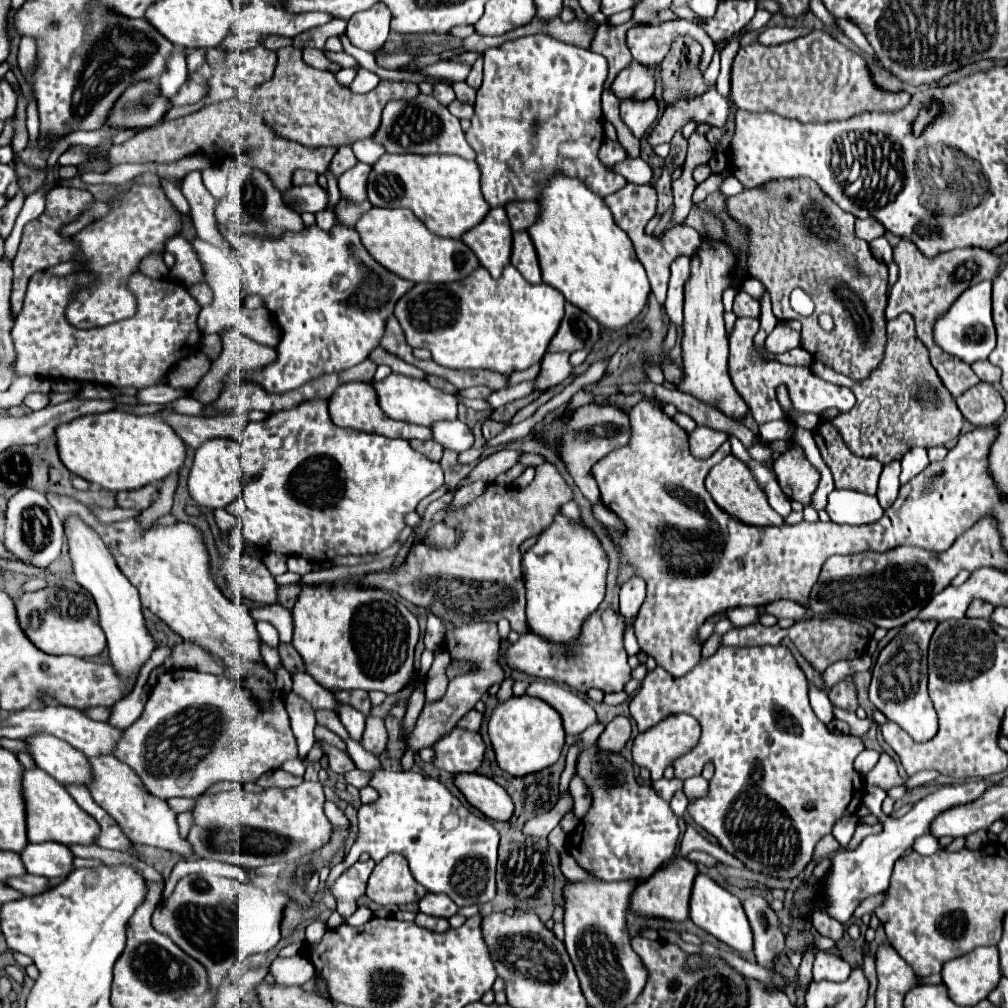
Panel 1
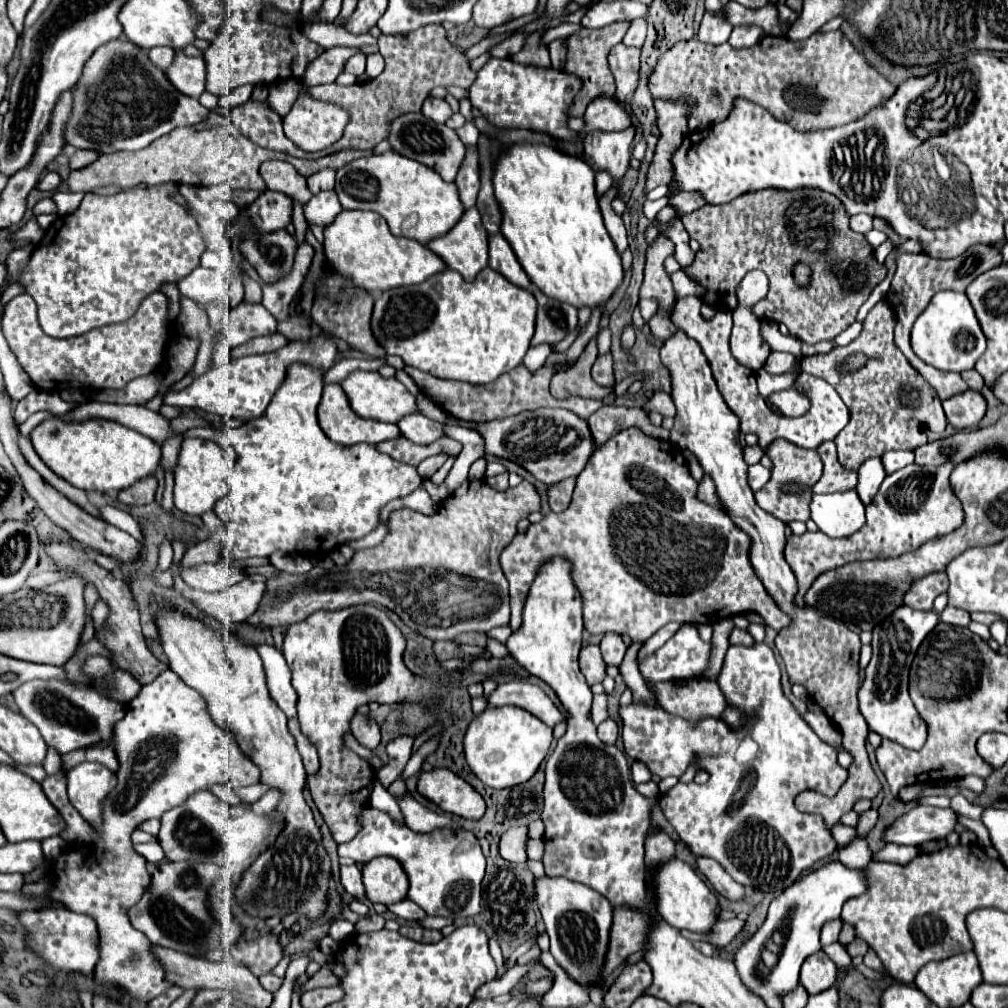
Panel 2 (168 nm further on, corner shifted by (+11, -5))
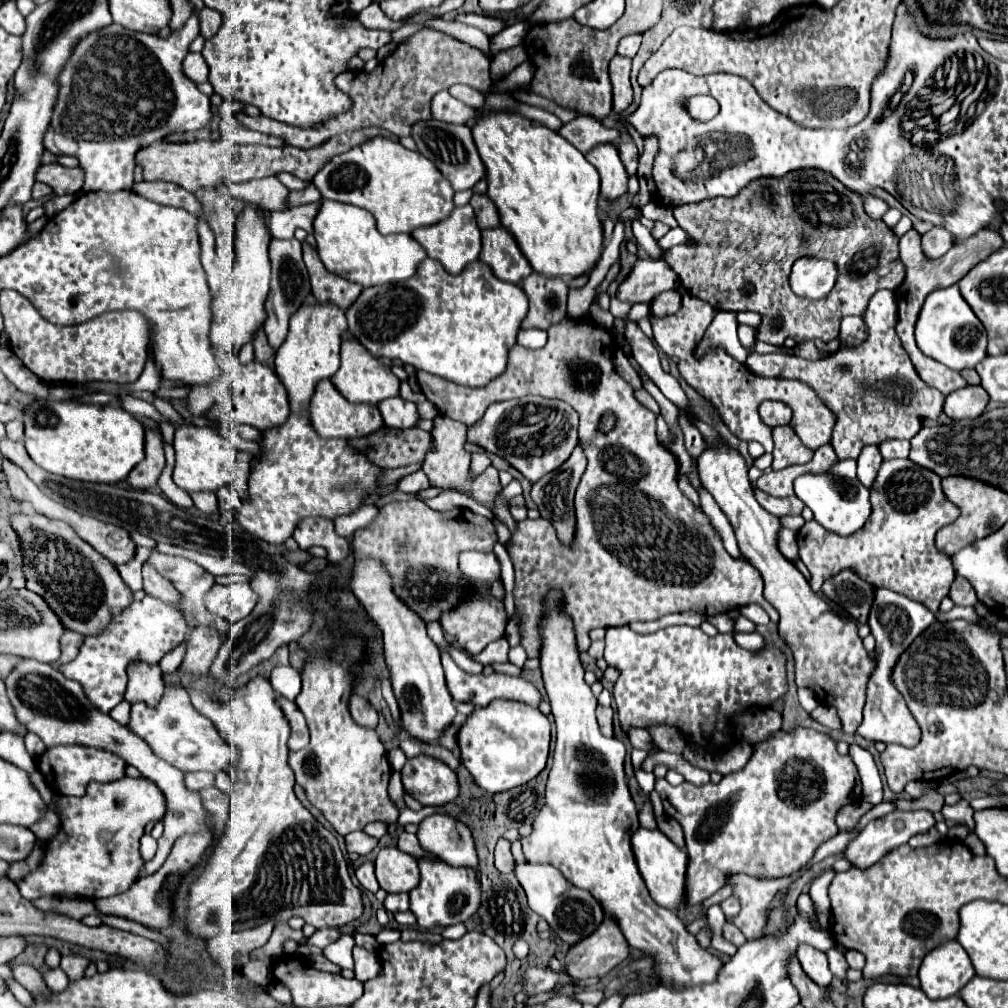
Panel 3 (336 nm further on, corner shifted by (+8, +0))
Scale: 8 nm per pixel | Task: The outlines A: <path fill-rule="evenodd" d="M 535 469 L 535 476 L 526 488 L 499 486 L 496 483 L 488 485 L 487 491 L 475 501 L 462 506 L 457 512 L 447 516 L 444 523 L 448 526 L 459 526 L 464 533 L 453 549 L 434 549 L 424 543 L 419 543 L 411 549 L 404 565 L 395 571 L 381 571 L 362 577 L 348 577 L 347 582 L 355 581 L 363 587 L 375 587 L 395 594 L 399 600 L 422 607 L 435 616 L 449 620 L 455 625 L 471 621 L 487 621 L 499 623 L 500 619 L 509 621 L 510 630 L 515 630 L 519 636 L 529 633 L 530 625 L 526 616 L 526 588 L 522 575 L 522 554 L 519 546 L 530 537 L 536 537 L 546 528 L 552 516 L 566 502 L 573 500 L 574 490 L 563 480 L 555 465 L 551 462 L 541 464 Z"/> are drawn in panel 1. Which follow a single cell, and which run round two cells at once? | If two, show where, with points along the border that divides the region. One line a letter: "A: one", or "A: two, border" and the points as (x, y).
A: one

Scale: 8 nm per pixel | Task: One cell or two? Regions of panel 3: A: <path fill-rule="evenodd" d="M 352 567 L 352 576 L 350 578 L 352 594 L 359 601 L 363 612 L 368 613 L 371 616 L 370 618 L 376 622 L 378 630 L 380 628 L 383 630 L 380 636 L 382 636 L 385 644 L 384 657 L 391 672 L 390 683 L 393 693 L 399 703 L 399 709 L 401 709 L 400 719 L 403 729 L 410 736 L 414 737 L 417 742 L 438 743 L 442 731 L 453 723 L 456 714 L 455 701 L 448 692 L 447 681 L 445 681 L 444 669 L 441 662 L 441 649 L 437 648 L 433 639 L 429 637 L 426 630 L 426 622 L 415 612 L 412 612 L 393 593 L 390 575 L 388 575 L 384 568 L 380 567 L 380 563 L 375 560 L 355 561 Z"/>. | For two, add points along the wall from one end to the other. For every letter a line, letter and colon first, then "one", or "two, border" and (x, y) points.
A: one

